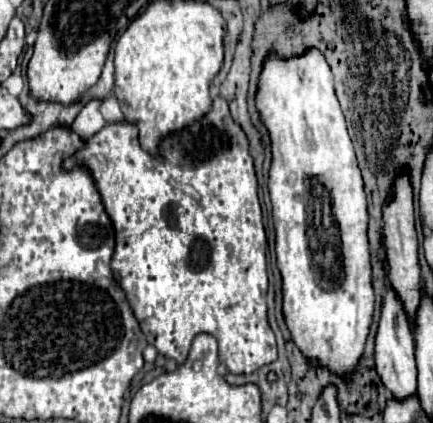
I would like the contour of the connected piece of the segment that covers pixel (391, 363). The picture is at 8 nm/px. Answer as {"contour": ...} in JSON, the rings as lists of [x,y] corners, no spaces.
{"contour":[[[392,290],[386,292],[382,302],[382,316],[378,324],[376,334],[376,370],[382,378],[384,386],[392,392],[394,400],[406,400],[416,394],[416,360],[414,360],[414,336],[412,328],[408,324],[408,318],[404,316],[400,300],[396,300],[396,294]]]}

